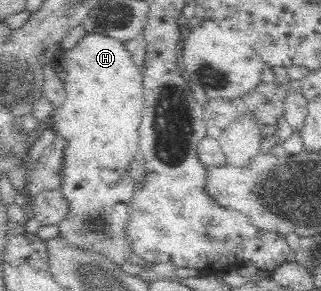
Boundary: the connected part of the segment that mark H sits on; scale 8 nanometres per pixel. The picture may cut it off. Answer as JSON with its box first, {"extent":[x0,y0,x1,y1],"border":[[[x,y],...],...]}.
{"extent":[50,31,143,265],"border":[[[89,31],[75,44],[63,46],[55,66],[63,68],[65,76],[62,79],[66,98],[61,107],[53,110],[50,126],[67,139],[65,168],[63,168],[65,180],[61,190],[71,201],[73,208],[71,214],[58,224],[60,235],[79,247],[93,247],[101,251],[119,265],[125,264],[129,261],[129,258],[125,258],[125,244],[127,244],[124,231],[125,202],[129,202],[132,193],[132,190],[129,192],[129,186],[133,186],[134,181],[126,173],[126,164],[131,156],[138,152],[135,132],[137,132],[137,122],[141,122],[143,73],[134,64],[131,52],[127,50],[123,40],[103,31]]]}

